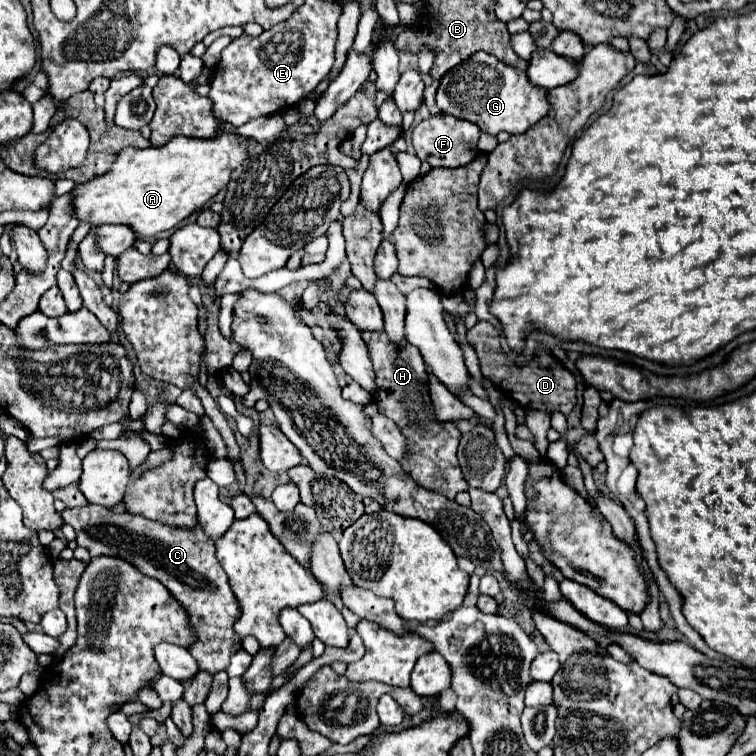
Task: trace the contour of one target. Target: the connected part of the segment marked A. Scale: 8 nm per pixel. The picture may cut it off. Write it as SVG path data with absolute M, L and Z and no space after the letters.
M221 133L215 139L191 139L191 137L173 137L163 147L147 147L147 149L135 149L127 147L117 155L117 161L113 161L111 169L103 175L97 175L81 185L73 187L73 213L81 223L93 225L103 225L103 223L113 223L113 225L127 225L137 233L137 237L153 237L161 231L169 231L181 221L185 221L191 213L199 211L205 203L209 203L221 189L227 187L229 175L233 169L237 169L247 157L247 139L231 135L231 133Z

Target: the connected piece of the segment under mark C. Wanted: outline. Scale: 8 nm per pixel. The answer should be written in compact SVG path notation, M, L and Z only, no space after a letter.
M101 505L65 507L61 517L77 531L77 543L85 547L91 557L121 557L147 577L161 581L171 595L183 603L191 625L199 635L199 641L189 647L189 653L195 657L201 671L215 675L229 667L231 655L241 649L241 637L233 631L233 623L241 615L241 607L229 587L227 573L215 557L215 545L203 533L199 523L197 529L173 529L171 525L161 525L159 521L151 521L141 515L117 515Z

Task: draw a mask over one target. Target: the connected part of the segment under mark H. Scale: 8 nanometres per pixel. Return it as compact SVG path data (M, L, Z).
M365 331L361 335L367 343L369 357L377 375L377 393L373 395L373 401L379 413L393 419L395 425L401 429L401 435L409 441L409 457L405 457L405 461L399 461L401 467L423 489L443 493L445 497L455 499L455 493L467 489L457 461L457 445L461 433L453 423L441 425L437 421L427 387L429 369L419 349L409 345L407 341L401 341L401 345L393 345L385 331Z

